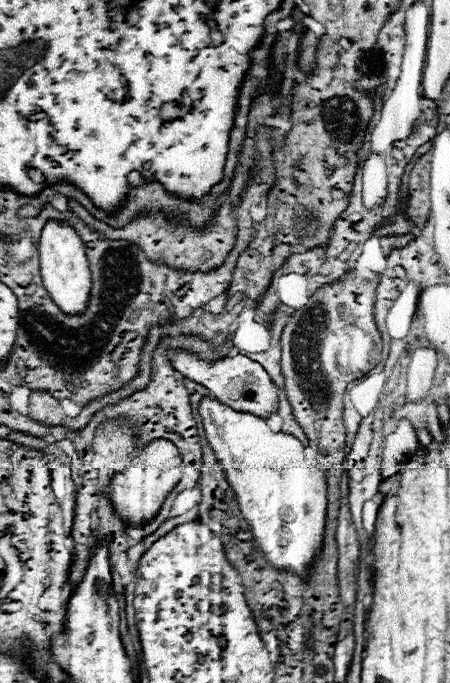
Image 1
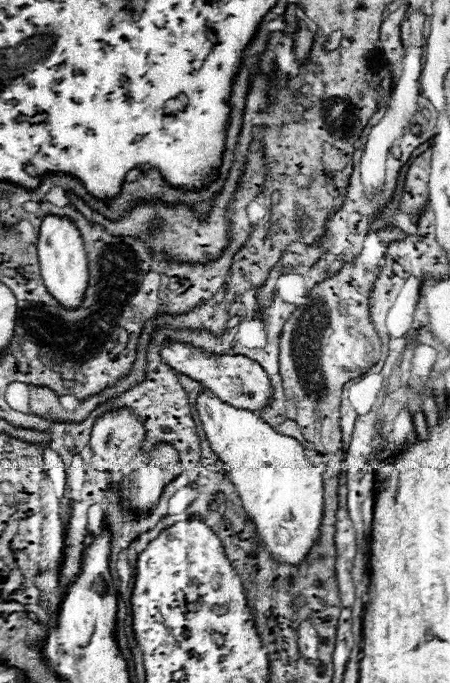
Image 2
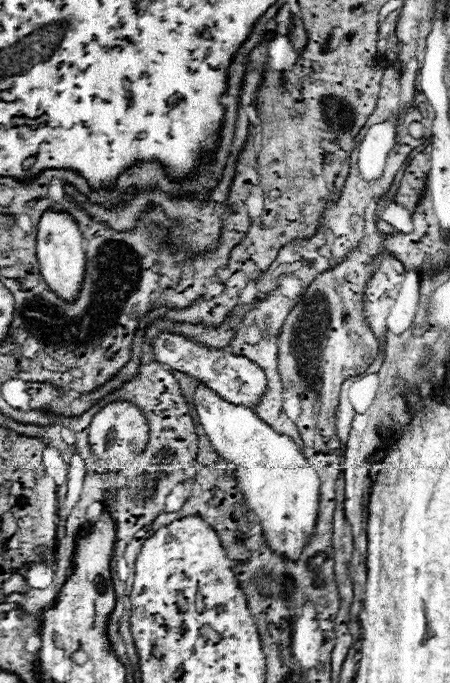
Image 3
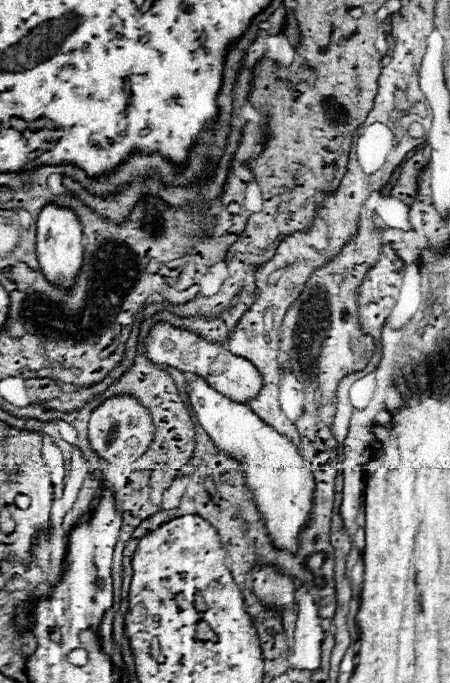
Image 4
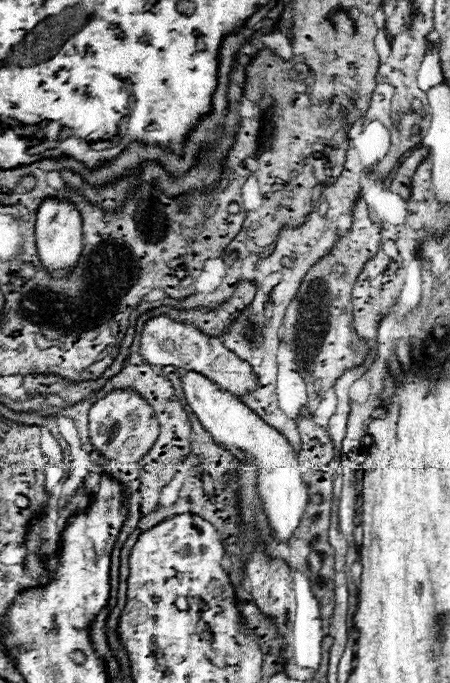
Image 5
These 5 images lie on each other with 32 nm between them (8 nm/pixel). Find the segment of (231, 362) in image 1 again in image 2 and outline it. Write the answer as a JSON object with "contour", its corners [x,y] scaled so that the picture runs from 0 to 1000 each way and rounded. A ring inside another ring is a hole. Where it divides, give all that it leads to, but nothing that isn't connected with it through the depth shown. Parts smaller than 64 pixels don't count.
{"contour":[[[369,498],[356,510],[356,524],[369,533],[378,533],[391,545],[409,545],[427,556],[444,559],[453,568],[476,574],[489,586],[502,586],[507,592],[520,592],[524,597],[547,597],[547,600],[569,603],[587,594],[596,580],[604,577],[596,551],[582,542],[582,536],[569,533],[564,527],[547,524],[547,521],[533,521],[533,518],[529,521],[516,521],[516,518],[471,518],[471,521],[462,521],[458,515],[449,515],[444,510],[431,510],[427,504],[396,501],[396,498],[391,501]]]}

